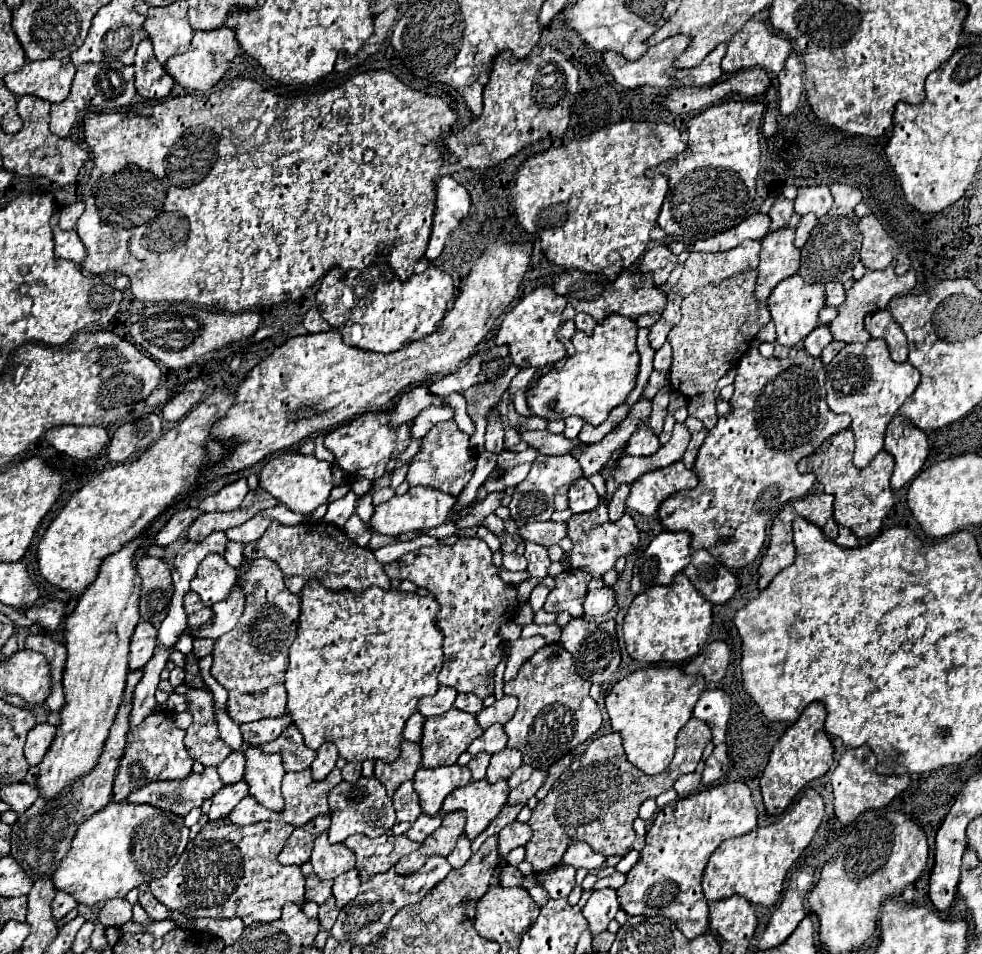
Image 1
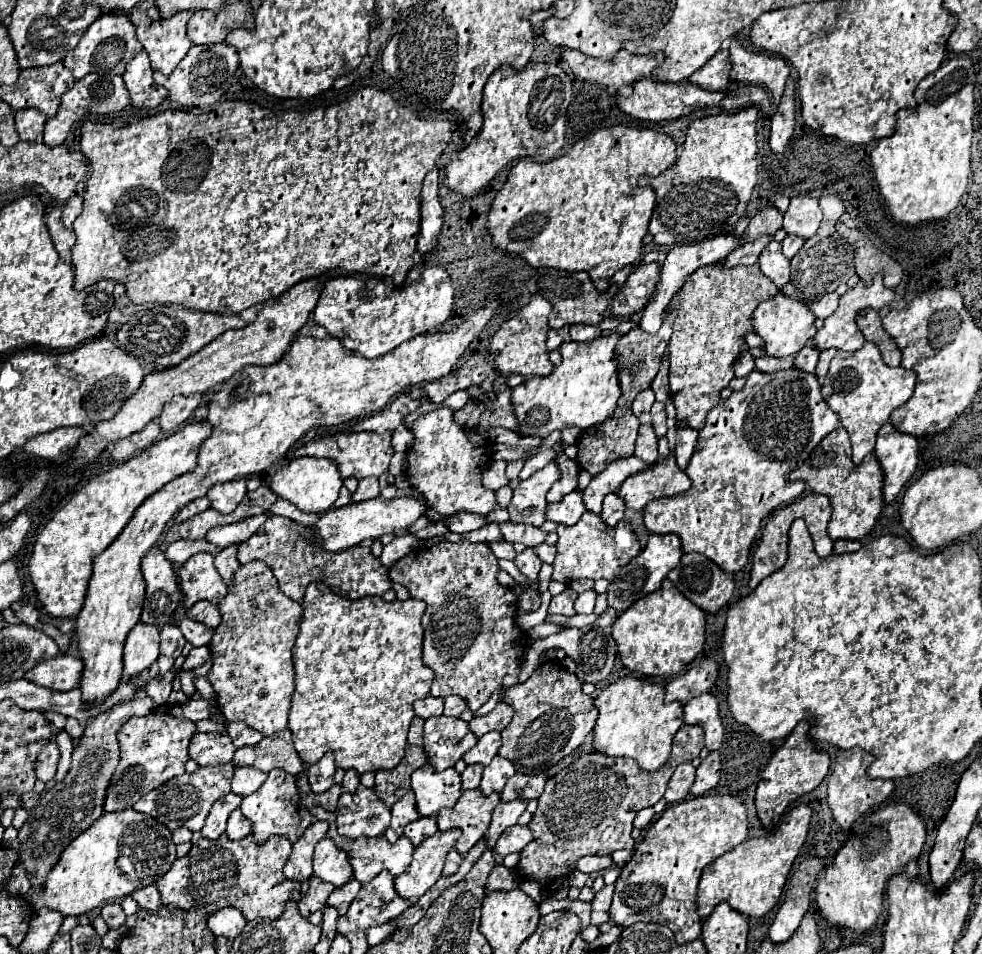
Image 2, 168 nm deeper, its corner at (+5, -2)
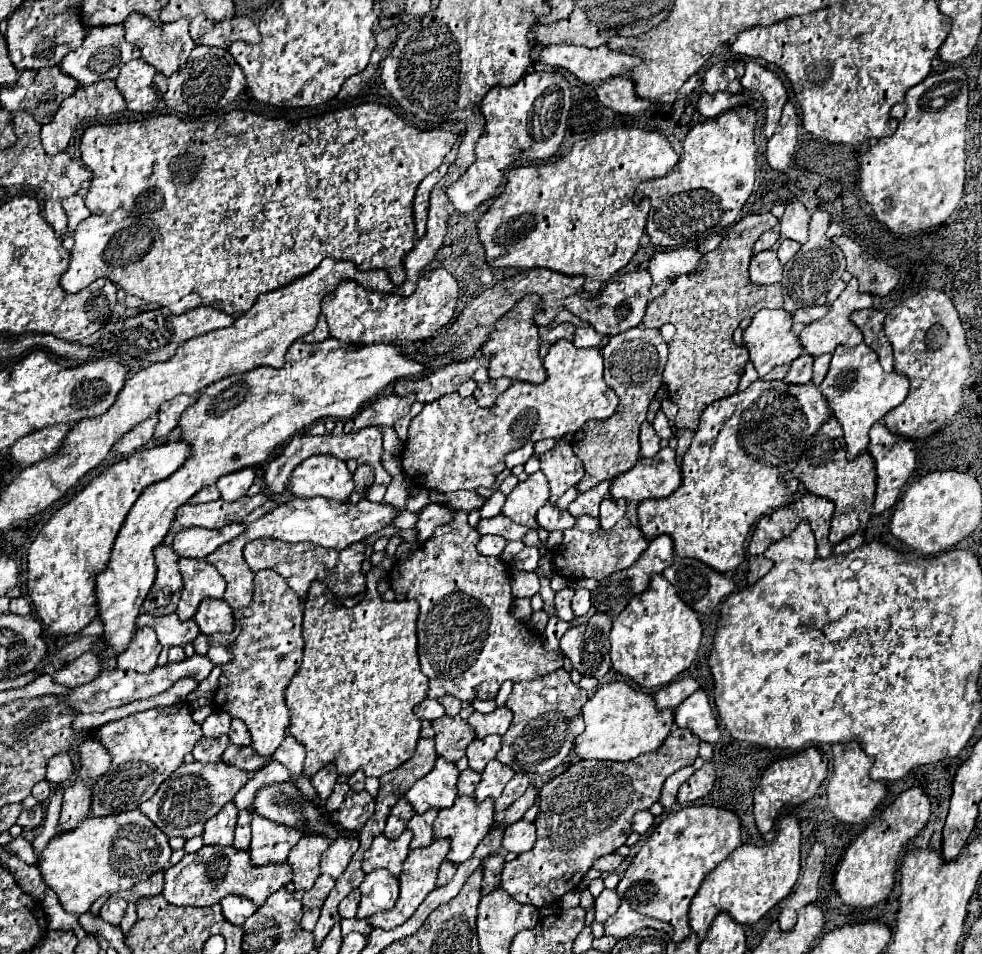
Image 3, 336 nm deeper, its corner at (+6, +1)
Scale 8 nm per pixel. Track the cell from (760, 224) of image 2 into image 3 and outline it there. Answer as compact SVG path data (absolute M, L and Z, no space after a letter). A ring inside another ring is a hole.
M770 212L744 216L730 228L720 246L704 256L696 272L678 276L672 286L646 308L642 322L646 328L660 328L666 322L676 326L676 334L668 344L668 362L664 366L664 384L670 400L678 404L678 414L674 418L676 428L698 430L702 410L708 404L736 392L748 360L748 350L742 350L732 340L732 334L742 318L754 316L758 308L782 308L780 284L754 284L748 276L748 264L754 256L754 240L758 240L760 234L776 228L778 222L780 220Z

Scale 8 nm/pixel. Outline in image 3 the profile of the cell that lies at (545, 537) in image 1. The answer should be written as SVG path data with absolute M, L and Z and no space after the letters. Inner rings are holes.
M494 516L488 520L480 520L478 524L478 532L480 534L498 534L506 540L522 540L526 536L530 528L522 526L522 524L514 524L512 520L508 520L506 516Z

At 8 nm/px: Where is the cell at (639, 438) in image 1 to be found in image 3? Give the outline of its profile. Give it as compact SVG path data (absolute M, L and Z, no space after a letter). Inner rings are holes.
M642 422L640 426L640 456L642 458L654 458L656 452L660 450L660 438L656 436L654 428L650 422Z

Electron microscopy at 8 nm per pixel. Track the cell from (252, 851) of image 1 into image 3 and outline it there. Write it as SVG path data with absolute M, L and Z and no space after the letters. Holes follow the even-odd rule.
M202 846L194 854L184 854L184 858L164 870L164 898L176 906L212 906L224 896L244 896L256 906L262 906L270 894L292 882L290 864L264 864L254 866L250 862L248 850L238 850L232 846Z

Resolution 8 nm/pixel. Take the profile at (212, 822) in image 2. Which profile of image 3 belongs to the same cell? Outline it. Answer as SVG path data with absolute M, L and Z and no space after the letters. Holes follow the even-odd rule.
M228 802L216 816L212 816L206 824L204 824L204 844L232 844L234 840L234 824L236 824L236 814L238 808Z

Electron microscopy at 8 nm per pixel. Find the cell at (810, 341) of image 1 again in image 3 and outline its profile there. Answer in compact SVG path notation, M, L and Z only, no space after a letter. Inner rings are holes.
M800 354L800 356L792 362L792 366L790 366L784 382L790 382L790 384L810 382L810 380L812 380L812 362L814 362L814 358L812 358L810 354Z

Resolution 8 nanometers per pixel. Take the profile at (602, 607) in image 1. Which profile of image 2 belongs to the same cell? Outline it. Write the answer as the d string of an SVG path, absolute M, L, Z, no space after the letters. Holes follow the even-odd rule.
M593 589L581 593L581 595L577 597L577 601L575 601L575 611L577 611L577 613L593 613L595 597L597 597L597 593L595 593Z

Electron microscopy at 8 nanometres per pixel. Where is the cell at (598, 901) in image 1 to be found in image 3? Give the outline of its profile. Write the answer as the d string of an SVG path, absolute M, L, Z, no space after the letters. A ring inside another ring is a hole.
M602 890L602 894L596 898L596 922L606 922L608 916L612 916L618 910L618 894L616 890Z

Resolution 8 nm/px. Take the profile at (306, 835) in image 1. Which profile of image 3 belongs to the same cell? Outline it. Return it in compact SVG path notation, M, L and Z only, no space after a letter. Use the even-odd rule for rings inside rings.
M304 834L298 844L288 854L288 864L292 866L292 882L296 890L306 892L314 886L318 870L320 854L330 846L330 838L324 834Z

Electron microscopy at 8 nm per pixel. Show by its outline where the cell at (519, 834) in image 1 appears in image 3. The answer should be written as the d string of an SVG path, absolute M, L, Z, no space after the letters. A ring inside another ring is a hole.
M522 818L522 820L518 820L506 828L502 848L508 852L514 852L514 854L522 854L534 846L534 840L536 840L534 824Z

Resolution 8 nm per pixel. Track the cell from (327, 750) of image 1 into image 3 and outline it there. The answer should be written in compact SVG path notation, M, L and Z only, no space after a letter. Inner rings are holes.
M326 764L324 768L320 768L314 776L312 776L312 786L316 788L318 796L326 802L326 798L332 794L332 788L336 784L336 778L338 778L338 772L334 768L334 764Z

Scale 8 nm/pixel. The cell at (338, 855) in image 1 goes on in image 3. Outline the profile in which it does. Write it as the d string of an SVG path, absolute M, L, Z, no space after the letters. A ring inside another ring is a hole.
M338 838L334 840L320 858L320 872L332 876L334 880L346 870L352 854L358 850L356 838Z

